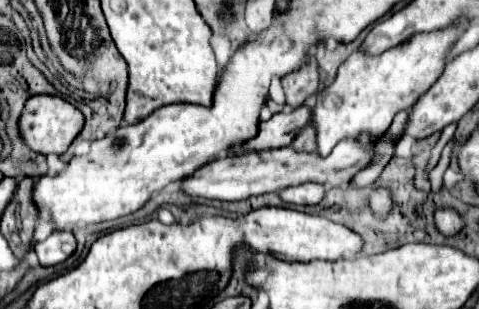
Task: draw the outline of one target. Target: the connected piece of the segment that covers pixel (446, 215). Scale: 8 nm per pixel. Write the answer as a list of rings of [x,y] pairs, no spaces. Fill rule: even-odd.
[[[437,209],[435,221],[437,221],[439,231],[445,235],[455,235],[455,231],[459,231],[459,227],[463,227],[463,221],[459,219],[459,215],[453,209]]]

